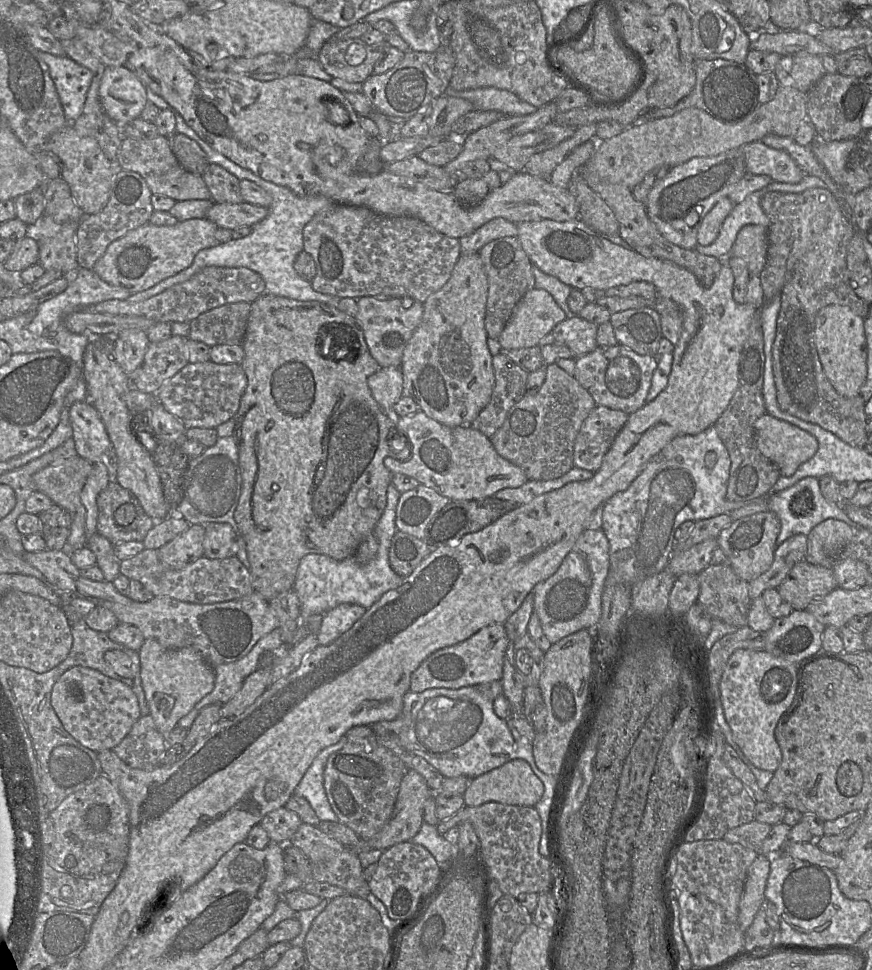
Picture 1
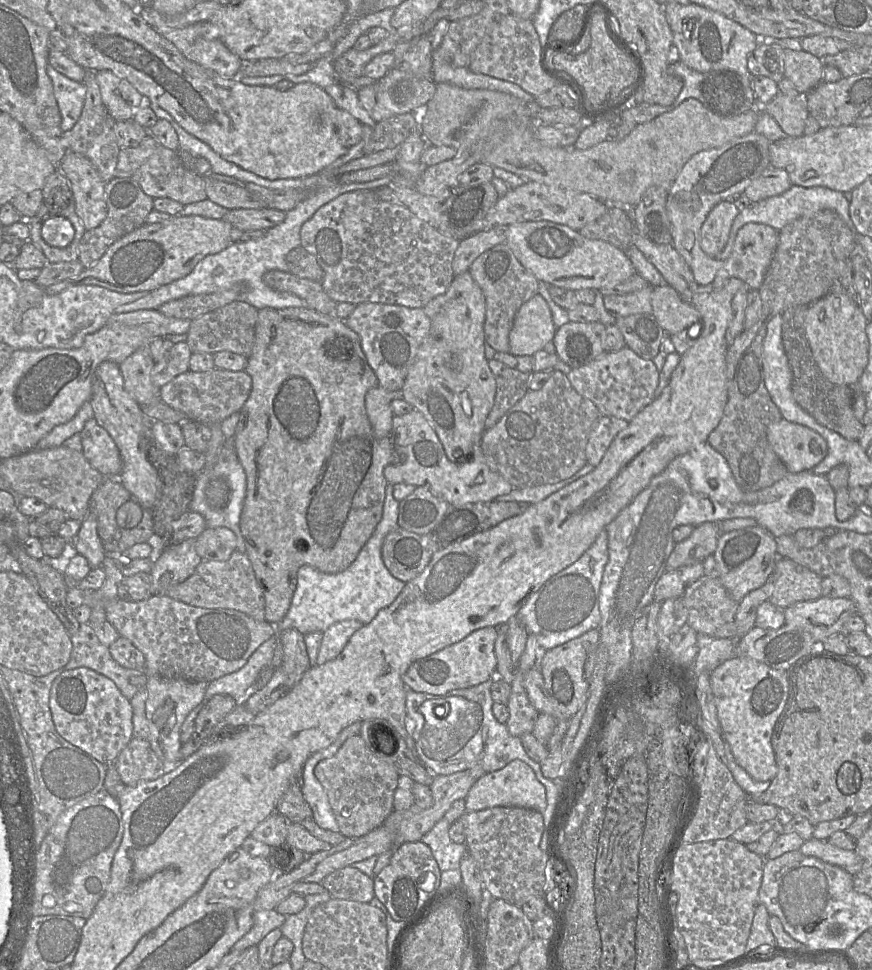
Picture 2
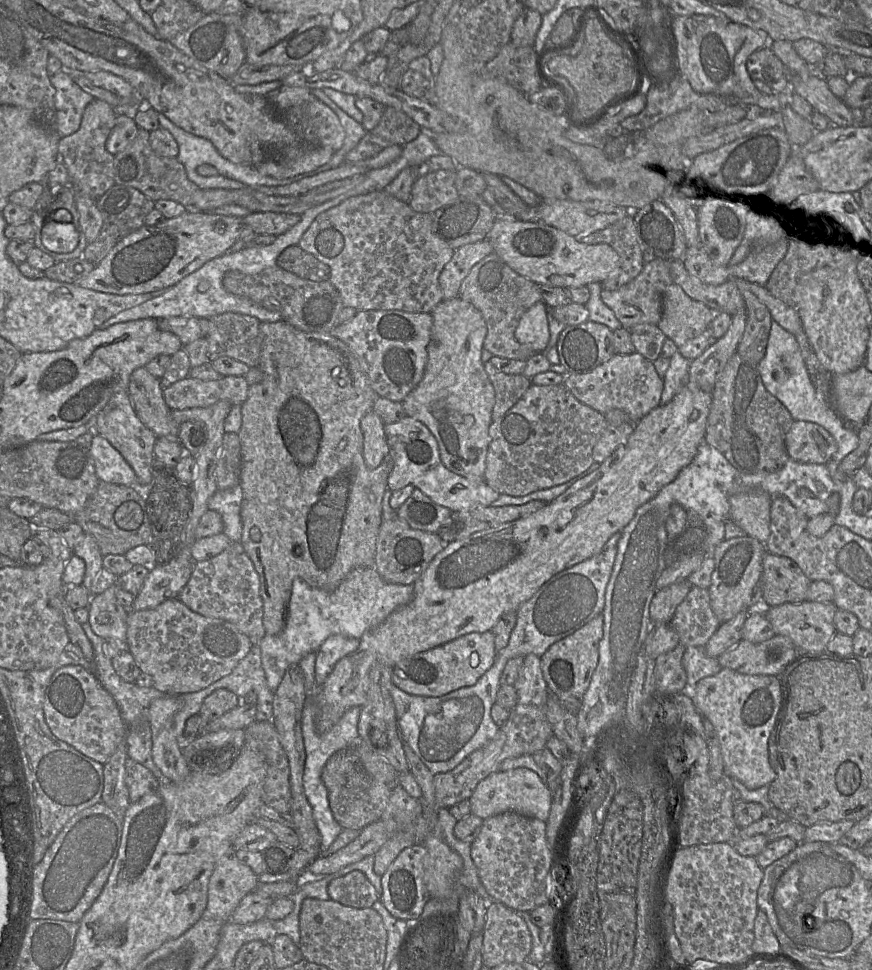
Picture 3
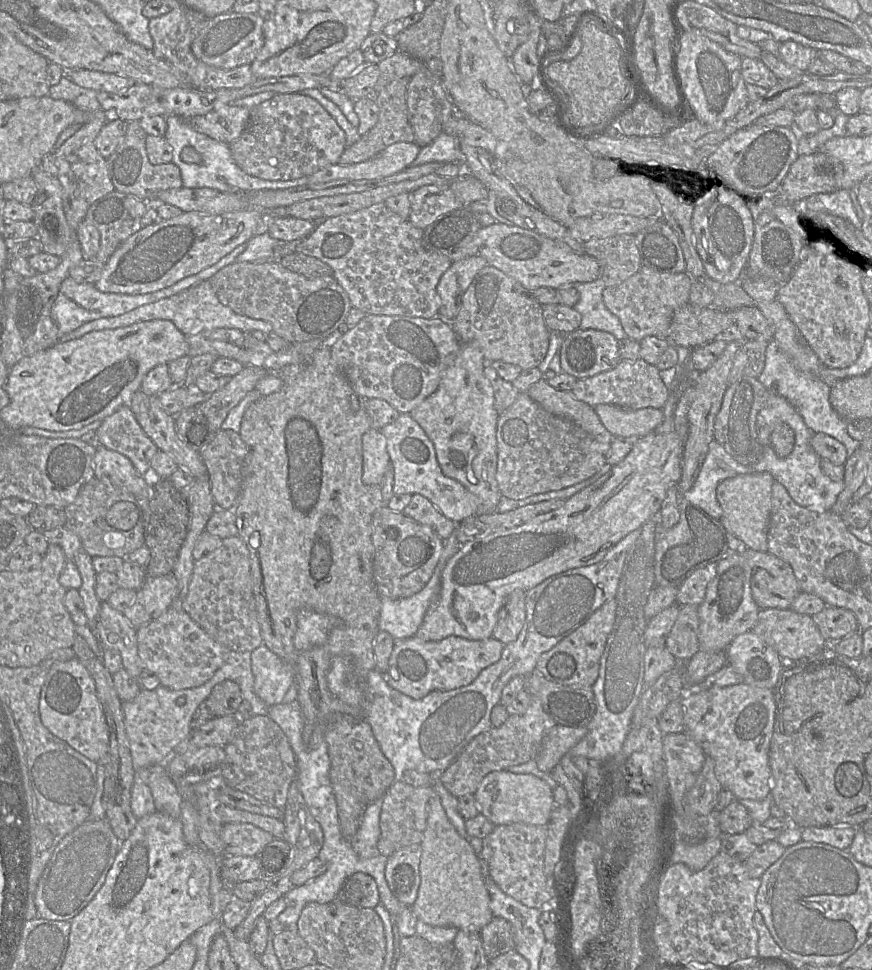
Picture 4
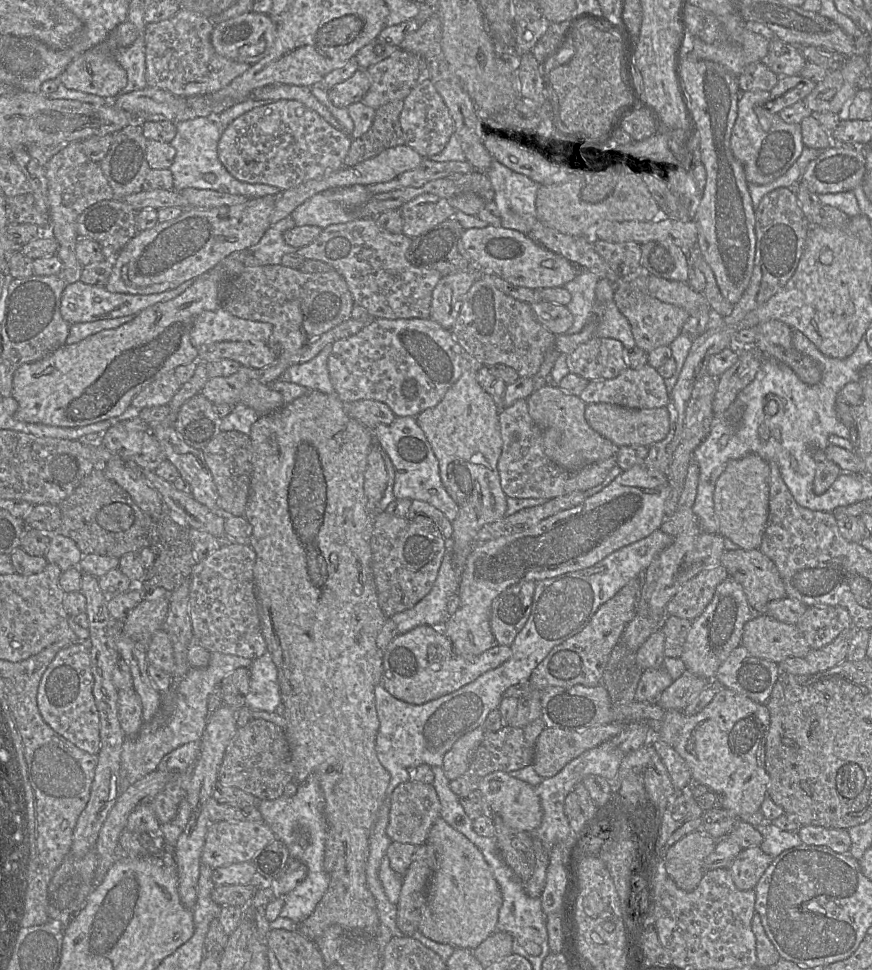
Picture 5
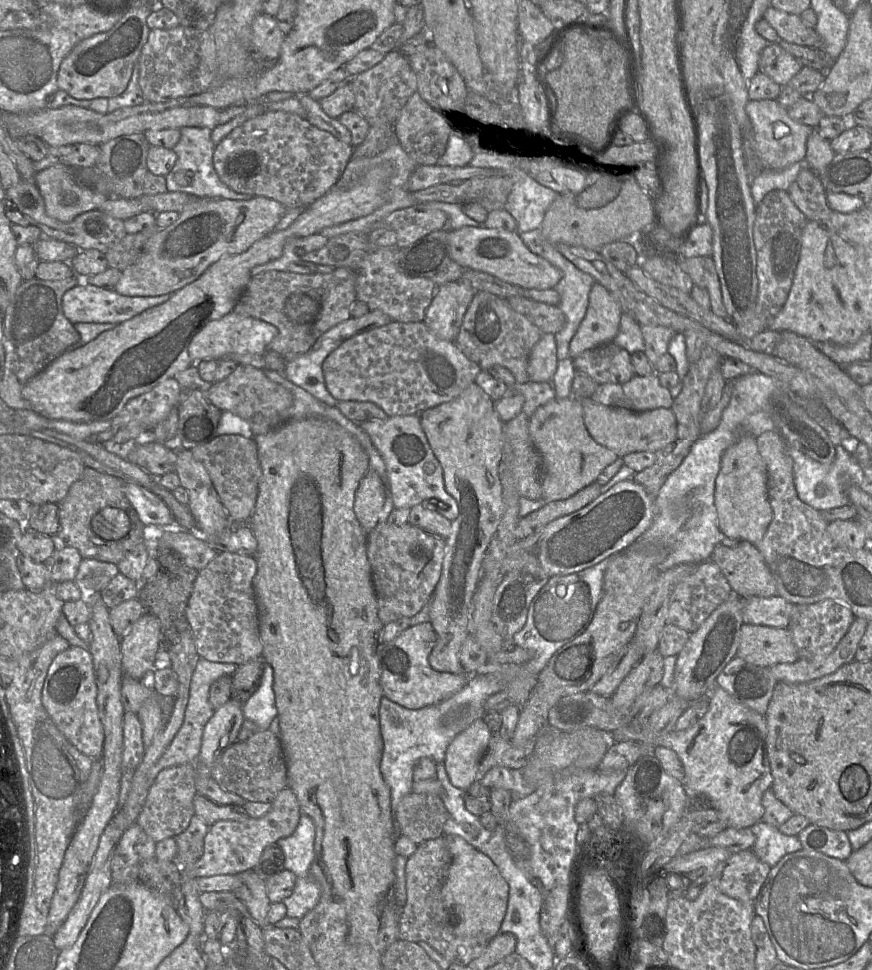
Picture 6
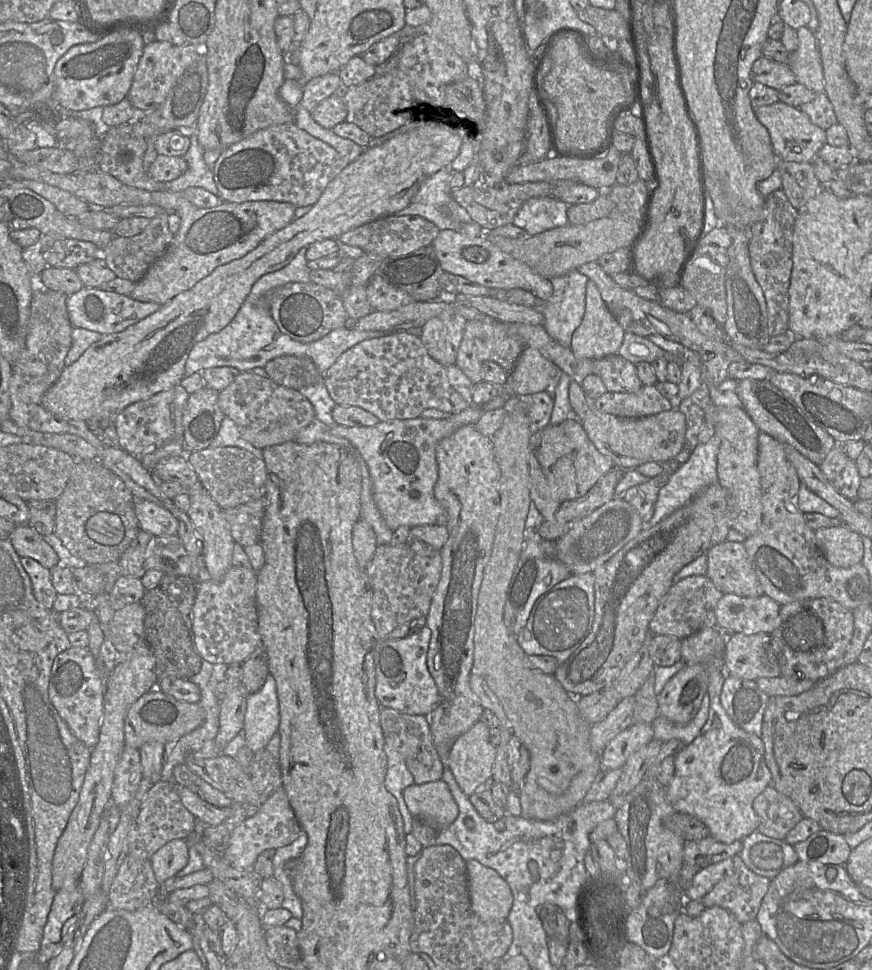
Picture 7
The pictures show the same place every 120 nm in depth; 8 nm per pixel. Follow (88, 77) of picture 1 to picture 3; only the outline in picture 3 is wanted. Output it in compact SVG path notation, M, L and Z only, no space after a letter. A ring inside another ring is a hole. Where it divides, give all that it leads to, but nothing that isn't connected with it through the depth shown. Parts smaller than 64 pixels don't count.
M63 66L50 76L50 81L56 90L54 128L62 138L79 129L84 110L94 98L75 83L70 72Z

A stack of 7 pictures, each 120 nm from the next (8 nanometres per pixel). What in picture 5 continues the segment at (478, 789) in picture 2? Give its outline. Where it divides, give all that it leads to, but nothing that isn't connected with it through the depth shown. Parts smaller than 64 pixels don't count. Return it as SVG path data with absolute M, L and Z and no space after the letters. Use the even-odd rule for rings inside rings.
M503 771L488 774L478 786L490 815L498 815L507 826L527 833L540 826L543 816L540 799L535 788Z

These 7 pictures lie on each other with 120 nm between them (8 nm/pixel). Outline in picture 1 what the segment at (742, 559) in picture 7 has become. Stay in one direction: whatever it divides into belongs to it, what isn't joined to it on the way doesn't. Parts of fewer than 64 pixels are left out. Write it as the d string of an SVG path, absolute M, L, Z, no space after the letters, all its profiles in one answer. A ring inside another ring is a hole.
M803 559L793 566L777 590L793 610L803 610L813 600L826 596L837 587L832 568Z

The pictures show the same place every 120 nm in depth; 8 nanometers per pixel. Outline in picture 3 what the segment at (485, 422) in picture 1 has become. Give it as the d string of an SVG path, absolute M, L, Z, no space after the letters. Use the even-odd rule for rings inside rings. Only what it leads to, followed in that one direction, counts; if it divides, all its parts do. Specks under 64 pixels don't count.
M491 362L484 363L485 370L495 390L492 420L504 415L523 396L532 381L523 374L506 374Z

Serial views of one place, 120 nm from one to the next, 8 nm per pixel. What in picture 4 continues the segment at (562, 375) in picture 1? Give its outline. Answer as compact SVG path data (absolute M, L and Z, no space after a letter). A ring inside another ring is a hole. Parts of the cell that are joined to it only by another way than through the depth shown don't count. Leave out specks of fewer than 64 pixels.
M519 392L515 401L497 421L496 481L501 495L521 500L535 494L561 490L593 477L606 464L610 443L595 439L569 419L546 411L528 392Z

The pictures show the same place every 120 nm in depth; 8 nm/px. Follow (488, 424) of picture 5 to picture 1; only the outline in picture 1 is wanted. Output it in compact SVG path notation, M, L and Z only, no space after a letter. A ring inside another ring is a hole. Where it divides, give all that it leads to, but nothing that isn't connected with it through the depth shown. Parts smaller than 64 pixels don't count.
M480 254L460 255L446 284L423 303L421 323L414 330L403 351L403 394L412 397L419 410L428 417L451 428L471 426L489 403L494 389L493 356L488 349L485 329L487 295L488 280Z

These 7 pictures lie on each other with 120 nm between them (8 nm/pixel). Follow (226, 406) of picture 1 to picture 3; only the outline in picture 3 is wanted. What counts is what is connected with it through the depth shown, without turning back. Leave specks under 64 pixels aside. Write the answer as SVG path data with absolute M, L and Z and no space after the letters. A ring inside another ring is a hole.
M188 376L163 388L163 397L172 411L205 408L222 400L232 406L242 405L249 387L244 376L221 376L210 381Z

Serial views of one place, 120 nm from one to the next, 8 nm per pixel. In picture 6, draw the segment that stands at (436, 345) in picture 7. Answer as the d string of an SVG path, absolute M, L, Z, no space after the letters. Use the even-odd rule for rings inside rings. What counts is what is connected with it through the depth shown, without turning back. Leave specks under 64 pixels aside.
M462 280L437 287L423 322L436 337L455 342L474 292Z

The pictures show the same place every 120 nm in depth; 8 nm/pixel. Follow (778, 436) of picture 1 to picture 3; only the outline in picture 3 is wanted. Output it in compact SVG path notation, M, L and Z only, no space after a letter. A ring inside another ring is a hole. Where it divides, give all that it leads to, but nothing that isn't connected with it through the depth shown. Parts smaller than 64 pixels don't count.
M794 421L785 436L790 459L807 464L827 464L837 451L837 442L823 427Z

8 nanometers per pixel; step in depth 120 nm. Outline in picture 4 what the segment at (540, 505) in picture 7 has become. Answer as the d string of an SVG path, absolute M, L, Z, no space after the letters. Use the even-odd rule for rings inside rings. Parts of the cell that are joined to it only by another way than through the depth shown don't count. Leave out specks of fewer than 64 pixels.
M541 379L528 389L528 395L546 411L569 419L595 439L610 443L614 437L601 423L594 408L577 399L571 391L553 388Z

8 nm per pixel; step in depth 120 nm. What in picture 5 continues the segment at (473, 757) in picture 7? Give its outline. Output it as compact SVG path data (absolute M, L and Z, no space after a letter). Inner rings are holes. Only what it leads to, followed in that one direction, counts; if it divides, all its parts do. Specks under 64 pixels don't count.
M478 727L461 736L446 752L442 768L448 780L457 779L466 772L484 733L484 727Z

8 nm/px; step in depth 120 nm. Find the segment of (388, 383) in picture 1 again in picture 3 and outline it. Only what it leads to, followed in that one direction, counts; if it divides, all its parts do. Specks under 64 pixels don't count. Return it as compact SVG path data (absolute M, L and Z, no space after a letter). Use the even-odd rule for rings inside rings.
M372 410L361 419L363 434L363 457L369 469L377 468L389 454L389 445L384 431L384 423Z

